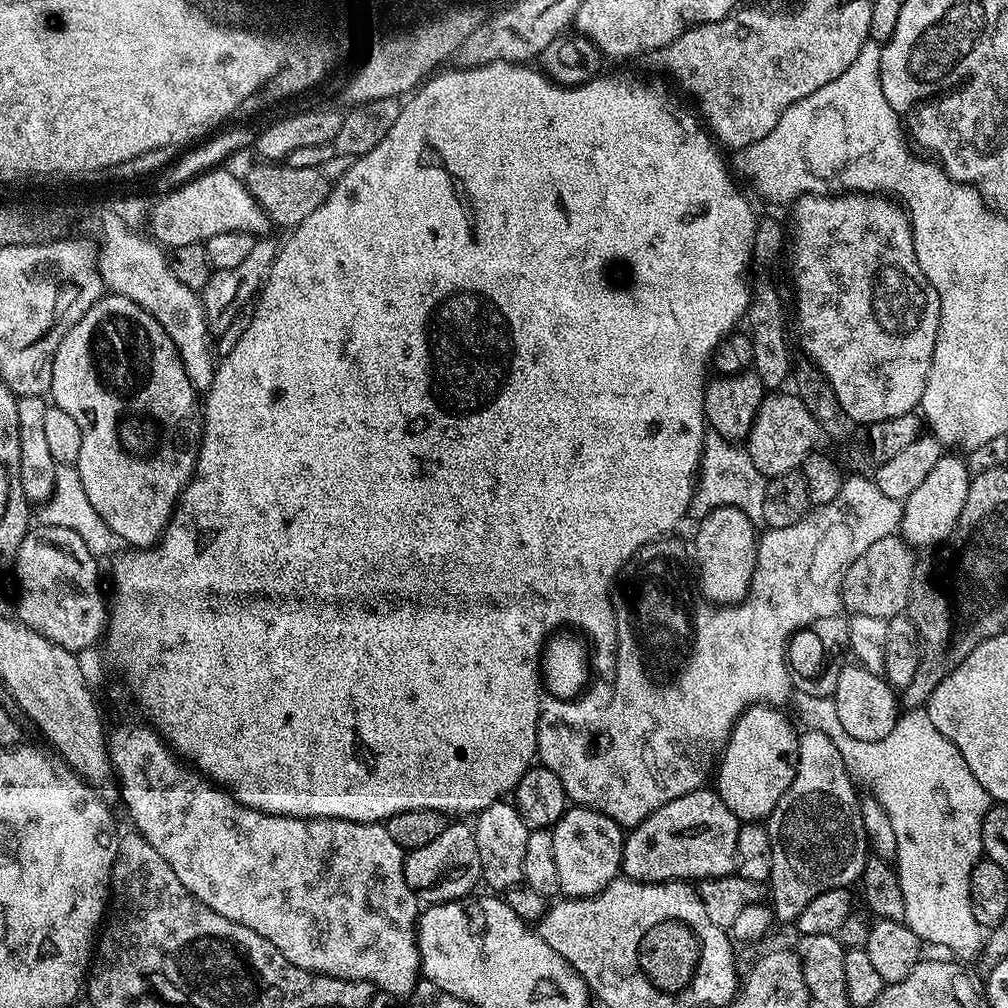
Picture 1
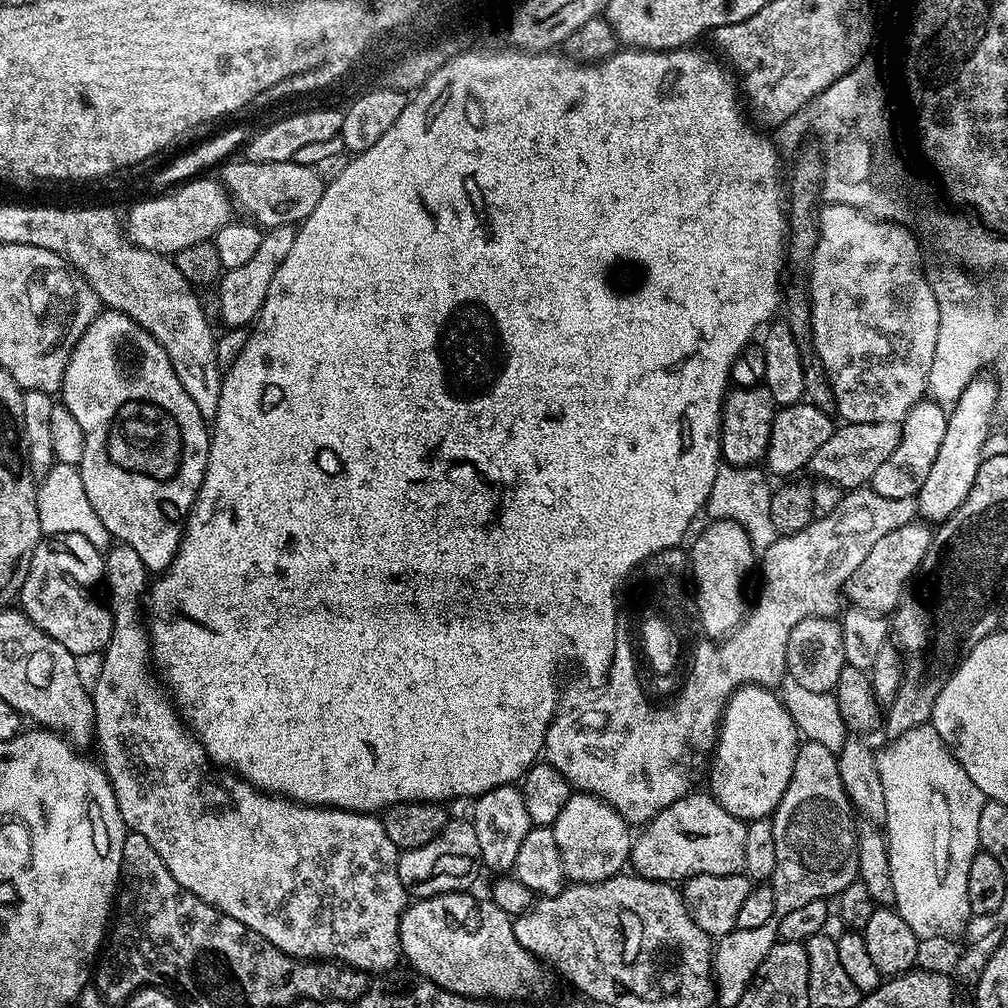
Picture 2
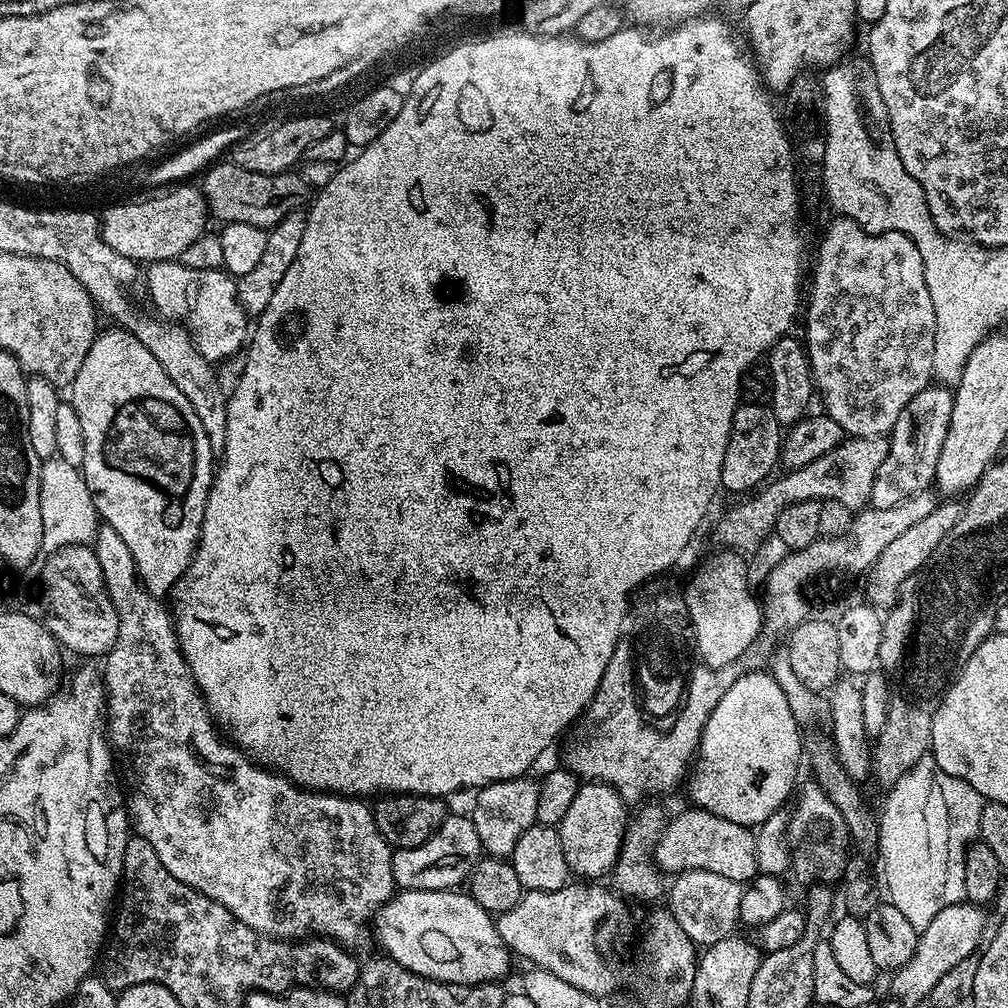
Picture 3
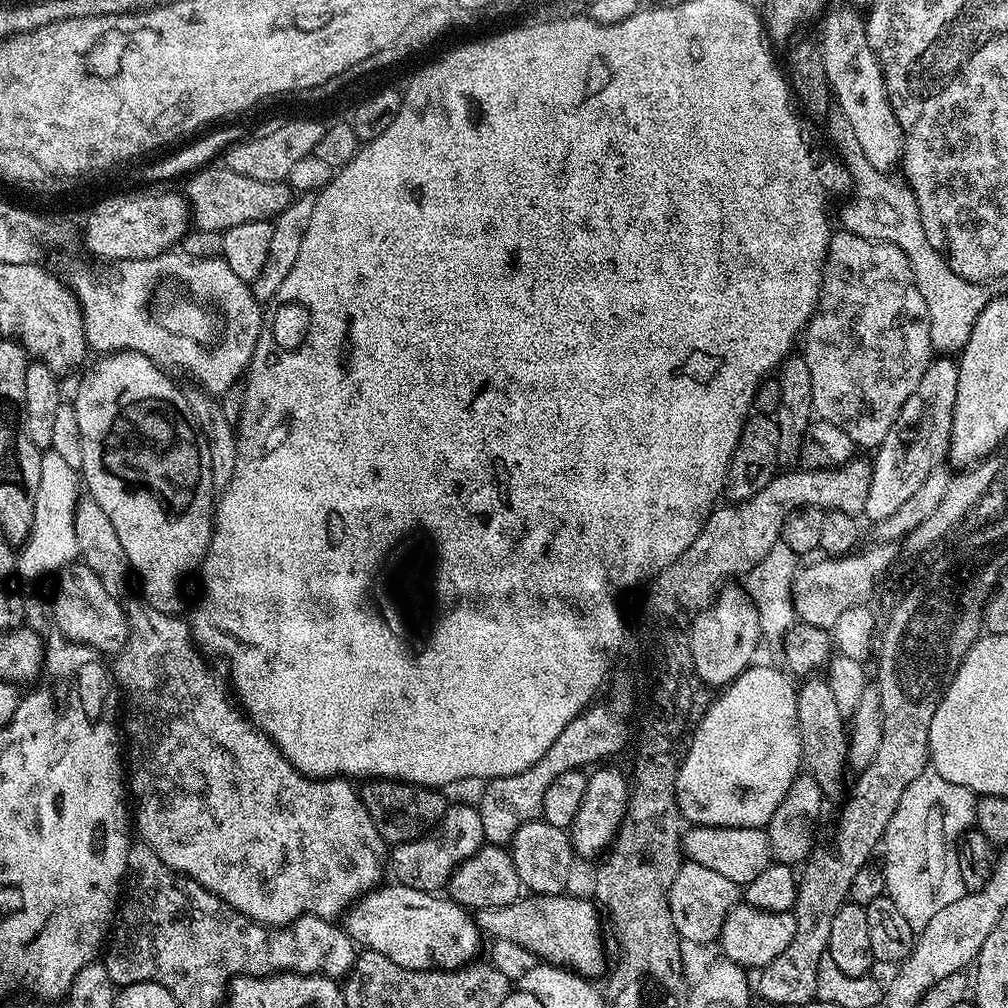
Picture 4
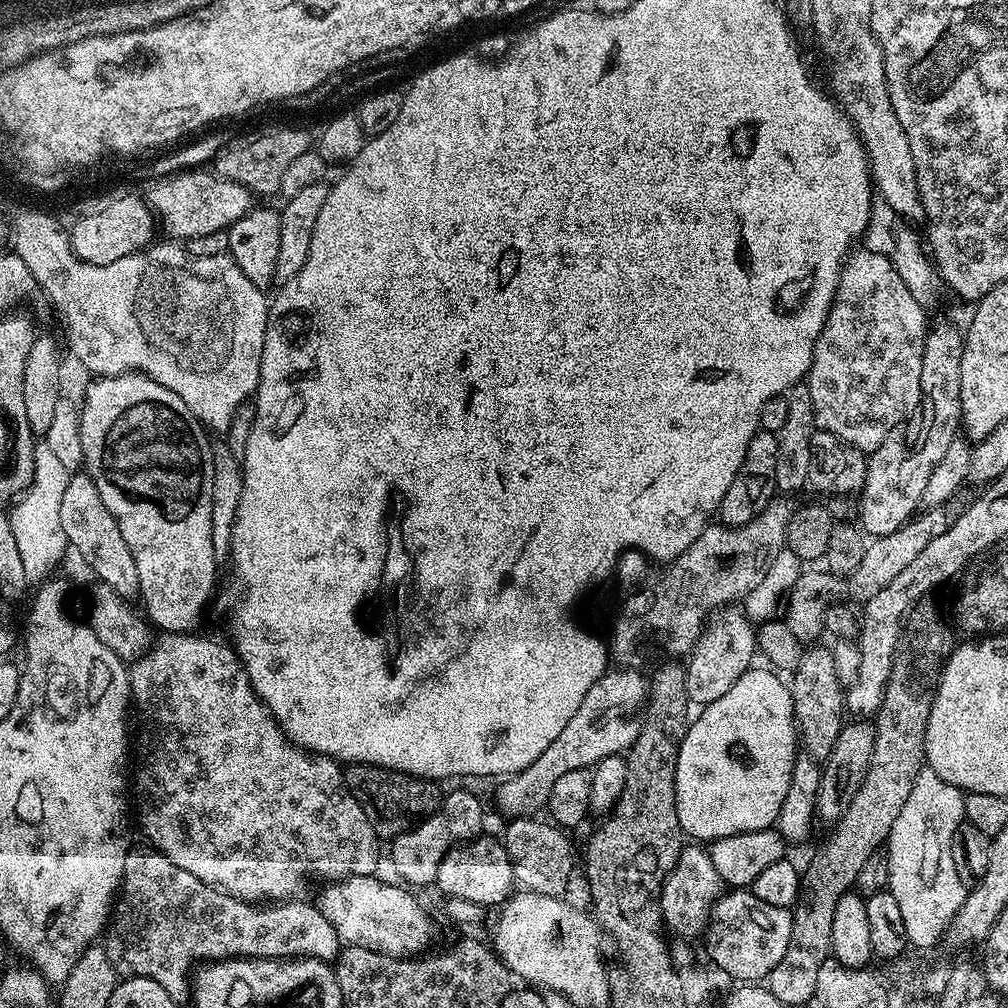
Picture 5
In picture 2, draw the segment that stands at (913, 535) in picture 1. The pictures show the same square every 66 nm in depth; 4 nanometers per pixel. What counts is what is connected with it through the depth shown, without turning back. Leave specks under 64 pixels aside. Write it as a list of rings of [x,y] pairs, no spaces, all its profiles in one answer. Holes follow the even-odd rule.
[[[981,374],[969,382],[956,405],[951,407],[948,425],[943,425],[943,439],[937,446],[937,457],[923,482],[920,491],[915,494],[916,510],[921,521],[932,526],[939,526],[950,519],[962,506],[966,494],[970,494],[970,486],[974,486],[974,478],[978,474],[978,466],[982,459],[983,444],[993,435],[992,419],[996,416],[996,408],[1000,404],[1000,390],[995,379]]]

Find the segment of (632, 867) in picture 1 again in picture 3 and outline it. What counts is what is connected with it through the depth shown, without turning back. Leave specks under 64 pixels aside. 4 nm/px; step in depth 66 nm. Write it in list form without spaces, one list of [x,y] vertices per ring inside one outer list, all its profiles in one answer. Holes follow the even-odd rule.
[[[688,807],[665,823],[664,833],[658,838],[655,858],[661,872],[679,874],[690,870],[710,870],[710,874],[734,878],[734,882],[742,885],[753,880],[758,875],[755,831],[749,825],[718,818],[718,814],[710,814],[705,808]]]

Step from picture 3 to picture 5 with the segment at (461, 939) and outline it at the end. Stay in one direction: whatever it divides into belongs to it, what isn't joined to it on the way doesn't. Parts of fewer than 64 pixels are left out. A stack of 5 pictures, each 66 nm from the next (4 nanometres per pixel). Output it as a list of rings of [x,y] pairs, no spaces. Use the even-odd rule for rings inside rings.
[[[379,875],[370,876],[346,876],[343,880],[337,880],[327,885],[328,889],[318,899],[318,907],[326,918],[330,918],[330,926],[338,930],[341,941],[345,945],[362,950],[374,950],[378,954],[387,956],[403,956],[405,958],[416,958],[427,953],[432,944],[432,935],[436,928],[432,925],[430,917],[424,913],[424,908],[411,896],[407,887],[399,883],[387,884],[379,880]]]

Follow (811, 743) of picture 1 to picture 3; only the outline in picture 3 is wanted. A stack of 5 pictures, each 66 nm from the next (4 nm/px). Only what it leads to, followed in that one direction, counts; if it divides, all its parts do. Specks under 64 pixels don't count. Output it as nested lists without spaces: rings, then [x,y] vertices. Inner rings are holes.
[[[810,780],[804,786],[802,784],[799,792],[788,820],[788,843],[793,857],[789,864],[791,876],[802,888],[828,884],[838,877],[841,879],[848,862],[848,850],[852,848],[845,819],[817,781]]]

